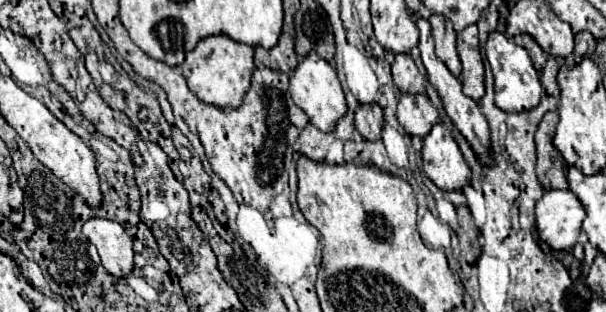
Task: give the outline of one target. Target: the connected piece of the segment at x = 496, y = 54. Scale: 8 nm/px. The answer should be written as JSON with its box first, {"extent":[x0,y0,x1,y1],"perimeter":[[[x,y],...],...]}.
{"extent":[486,31,542,113],"perimeter":[[[494,31],[494,33],[488,35],[486,57],[492,65],[492,73],[494,73],[494,79],[496,79],[496,105],[500,105],[500,109],[510,111],[510,113],[520,113],[520,111],[534,109],[540,103],[542,85],[540,85],[538,73],[532,65],[532,59],[530,59],[530,55],[524,47],[516,45],[506,35]]]}

